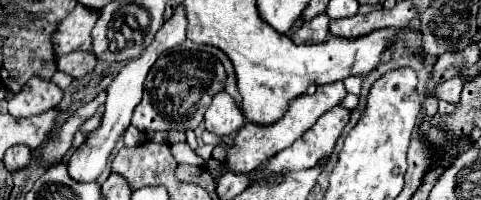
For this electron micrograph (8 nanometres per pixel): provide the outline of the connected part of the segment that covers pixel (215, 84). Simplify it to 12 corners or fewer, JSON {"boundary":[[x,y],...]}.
{"boundary":[[194,50],[162,54],[134,126],[196,130],[226,84],[224,64]]}

